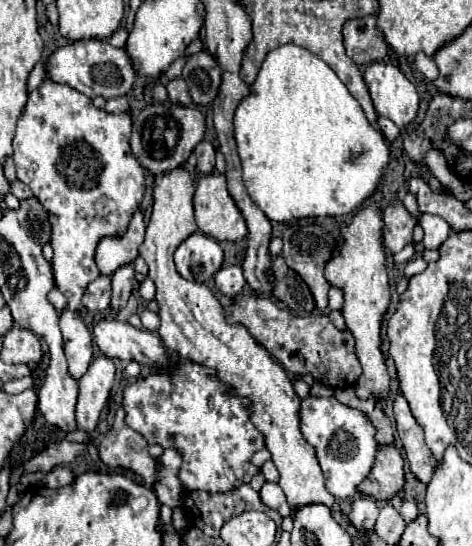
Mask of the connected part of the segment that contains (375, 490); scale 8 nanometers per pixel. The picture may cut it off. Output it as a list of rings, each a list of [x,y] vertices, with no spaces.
[[[379,446],[369,476],[357,486],[357,492],[377,500],[389,500],[403,488],[403,458],[395,446]]]

